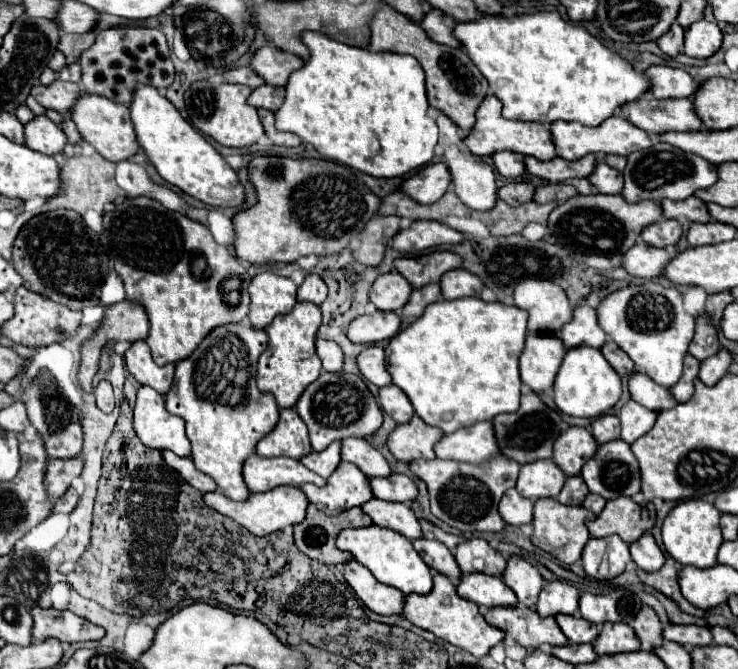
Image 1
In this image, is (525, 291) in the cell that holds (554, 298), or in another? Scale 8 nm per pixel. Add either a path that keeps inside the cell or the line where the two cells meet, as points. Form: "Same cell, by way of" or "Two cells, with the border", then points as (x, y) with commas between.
Same cell, by way of (540, 294)

